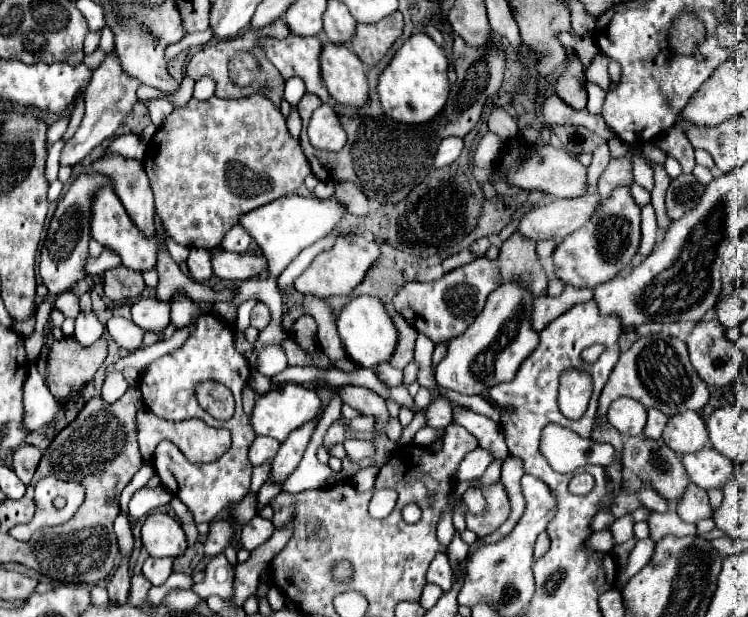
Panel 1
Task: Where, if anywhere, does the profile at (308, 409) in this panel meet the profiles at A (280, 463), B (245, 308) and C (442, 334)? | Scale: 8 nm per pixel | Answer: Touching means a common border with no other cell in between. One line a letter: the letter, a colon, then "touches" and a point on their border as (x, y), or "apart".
A: touches (297, 428)
B: apart
C: apart

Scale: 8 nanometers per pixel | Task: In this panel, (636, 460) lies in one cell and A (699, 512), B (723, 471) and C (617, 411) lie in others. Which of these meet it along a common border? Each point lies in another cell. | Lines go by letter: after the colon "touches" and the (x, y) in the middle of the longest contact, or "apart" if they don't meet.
A: touches (682, 495)
B: touches (685, 469)
C: touches (634, 435)

